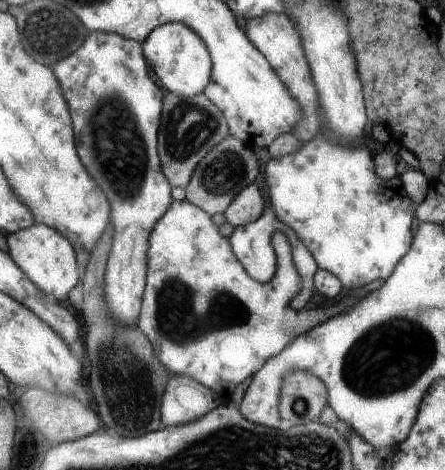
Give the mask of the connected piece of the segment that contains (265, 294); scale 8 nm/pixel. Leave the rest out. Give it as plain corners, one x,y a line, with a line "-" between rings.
184,199
172,201
172,207
156,221
152,235
148,237
148,269
143,293
142,309
137,326
150,340
154,353
164,363
162,371
168,375
182,375
198,381
206,389
218,395
232,397
236,387
267,363
276,353
287,348
292,339
302,337
322,321
328,321
348,309
352,309
360,297
350,295
336,303
329,311
292,309
291,299
302,289
303,282
292,261
292,251
286,235
276,232
270,242
278,259
278,269
268,283
254,281
244,269
239,258
232,253
228,238
199,206

